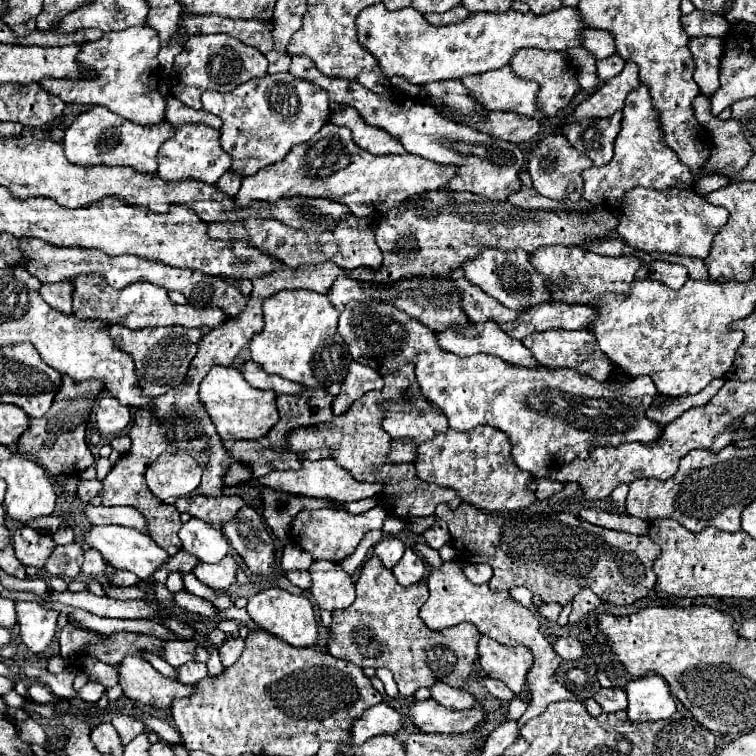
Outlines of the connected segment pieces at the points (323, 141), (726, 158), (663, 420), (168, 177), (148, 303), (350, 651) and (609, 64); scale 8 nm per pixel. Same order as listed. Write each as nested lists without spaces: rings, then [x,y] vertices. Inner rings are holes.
[[[326,123],[316,133],[316,137],[312,137],[312,141],[292,147],[292,151],[280,163],[268,165],[252,177],[244,177],[240,193],[236,195],[236,205],[248,207],[254,199],[278,201],[282,197],[306,195],[306,197],[326,197],[326,199],[344,203],[350,207],[350,211],[356,217],[374,217],[412,195],[418,195],[418,193],[430,191],[430,189],[442,189],[454,175],[456,175],[456,165],[440,165],[440,163],[434,163],[434,161],[428,161],[424,157],[416,157],[410,153],[408,155],[372,155],[372,153],[360,149],[352,141],[352,135],[346,127],[336,127],[336,125]]]
[[[698,95],[692,105],[694,105],[696,119],[700,121],[700,125],[704,125],[710,131],[714,141],[714,147],[710,151],[710,161],[702,171],[702,175],[738,173],[752,157],[752,147],[748,145],[740,123],[734,119],[718,121],[710,113],[710,99],[706,95]],[[722,149],[726,155],[722,155]]]
[[[718,377],[718,379],[712,379],[712,385],[708,385],[708,389],[702,389],[700,393],[696,393],[696,397],[676,397],[676,399],[668,399],[664,401],[664,405],[652,405],[646,415],[650,419],[654,419],[656,423],[660,425],[668,425],[672,423],[674,419],[678,419],[684,411],[692,409],[692,407],[702,407],[706,405],[718,391],[720,387],[724,385],[726,377]]]
[[[186,123],[174,129],[174,137],[162,145],[162,151],[158,151],[158,175],[164,181],[180,181],[186,177],[194,177],[206,183],[216,183],[230,169],[232,159],[228,157],[228,153],[224,153],[224,149],[220,149],[218,129],[212,129],[202,123]]]
[[[80,275],[72,279],[74,283],[74,313],[82,319],[102,319],[110,325],[124,325],[128,329],[144,329],[144,327],[162,327],[162,325],[182,325],[182,327],[198,327],[198,329],[218,329],[228,321],[226,313],[218,307],[196,309],[194,305],[176,305],[170,301],[168,291],[164,287],[152,283],[132,283],[124,289],[110,287],[102,277]]]
[[[370,557],[356,581],[354,605],[332,613],[328,637],[330,655],[348,659],[360,667],[390,669],[402,697],[412,697],[416,689],[432,687],[436,681],[444,681],[450,687],[462,687],[478,657],[476,643],[480,633],[470,623],[460,623],[442,631],[428,629],[418,615],[426,599],[426,585],[416,583],[404,587],[390,569],[384,569],[378,557]]]
[[[614,53],[612,57],[600,59],[598,65],[596,65],[596,69],[598,69],[598,79],[600,81],[608,81],[608,79],[616,77],[624,69],[624,59],[618,53]]]

